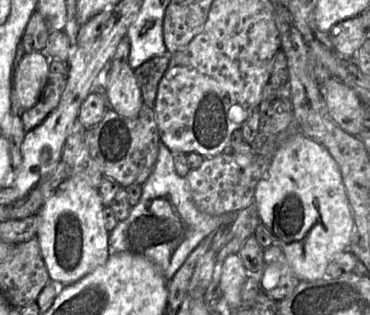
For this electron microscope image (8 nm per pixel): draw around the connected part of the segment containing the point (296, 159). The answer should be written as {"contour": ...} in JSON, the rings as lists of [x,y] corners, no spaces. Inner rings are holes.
{"contour":[[[296,134],[276,151],[270,167],[257,184],[254,202],[261,223],[272,234],[273,244],[283,251],[300,281],[323,279],[333,257],[349,250],[354,218],[339,166],[326,147],[304,134]]]}

